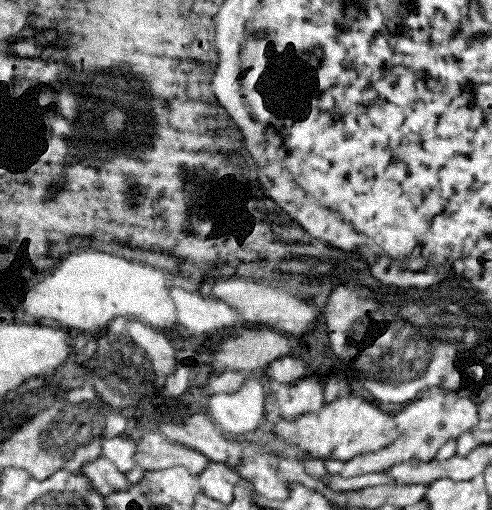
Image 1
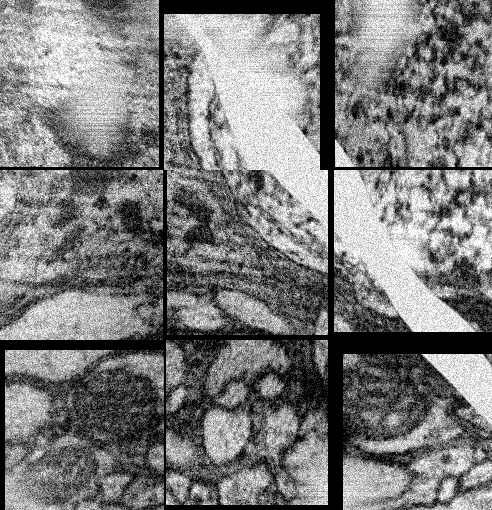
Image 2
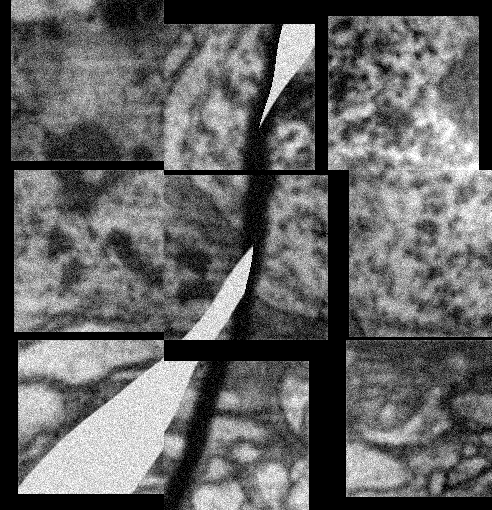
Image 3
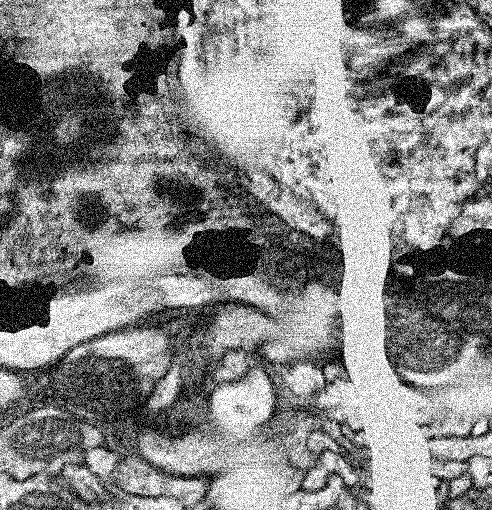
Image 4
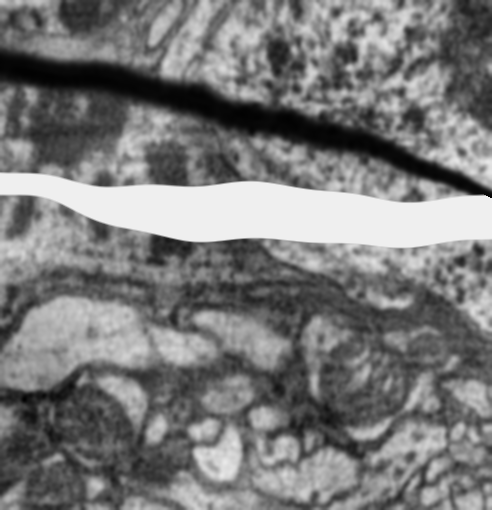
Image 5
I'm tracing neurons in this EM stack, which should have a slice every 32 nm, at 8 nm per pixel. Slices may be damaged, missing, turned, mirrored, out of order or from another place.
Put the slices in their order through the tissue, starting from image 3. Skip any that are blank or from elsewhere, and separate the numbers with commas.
3, 2, 4, 1, 5

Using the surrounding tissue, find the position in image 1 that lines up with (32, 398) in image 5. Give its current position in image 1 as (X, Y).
(75, 331)

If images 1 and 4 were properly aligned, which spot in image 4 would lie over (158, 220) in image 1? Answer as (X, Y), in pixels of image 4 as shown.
(129, 233)

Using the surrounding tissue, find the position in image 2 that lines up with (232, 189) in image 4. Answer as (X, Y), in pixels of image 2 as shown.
(234, 216)

